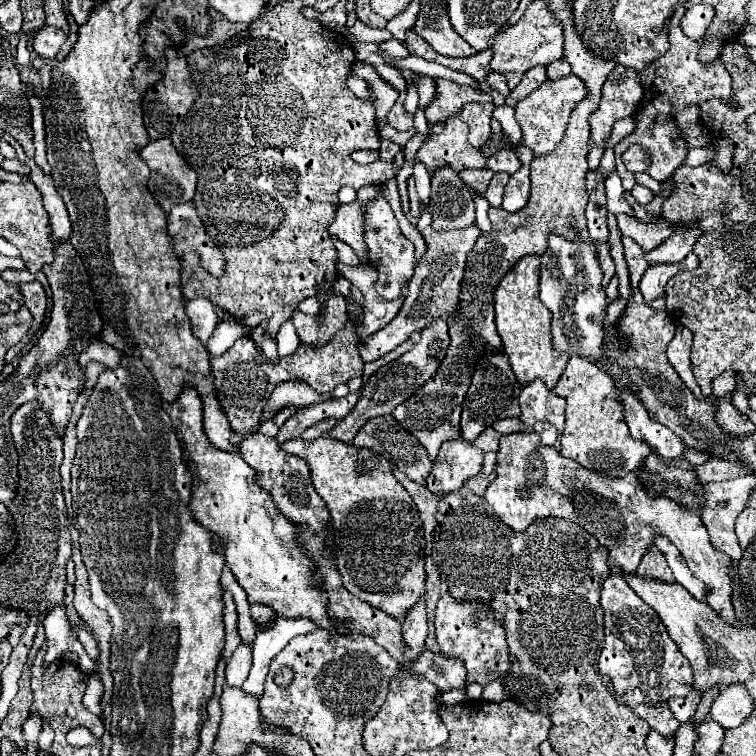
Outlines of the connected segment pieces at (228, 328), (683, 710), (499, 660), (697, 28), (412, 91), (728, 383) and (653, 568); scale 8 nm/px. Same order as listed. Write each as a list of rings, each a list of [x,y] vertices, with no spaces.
[[[228,320],[228,322],[220,322],[218,328],[214,330],[212,338],[208,340],[206,348],[212,356],[222,356],[238,338],[244,336],[244,326],[234,322],[234,320]]]
[[[692,690],[686,698],[670,698],[668,706],[670,706],[670,709],[672,710],[674,716],[676,716],[676,719],[680,720],[680,722],[684,724],[686,720],[690,720],[690,718],[694,716],[698,702],[700,702],[700,694],[698,694],[696,690]]]
[[[448,592],[442,594],[442,598],[438,600],[436,606],[436,640],[440,644],[440,652],[444,656],[450,658],[460,658],[468,670],[468,682],[476,680],[478,684],[488,684],[492,680],[496,680],[500,674],[508,672],[510,668],[510,652],[508,652],[508,644],[506,644],[506,628],[500,620],[476,620],[476,602],[472,600],[454,600],[454,596],[450,596]]]
[[[704,4],[692,6],[692,8],[684,14],[684,20],[682,20],[680,26],[682,26],[682,30],[684,30],[686,36],[698,40],[698,38],[704,34],[704,30],[710,26],[712,16],[714,16],[714,10],[712,10],[710,6],[704,6]]]
[[[408,86],[408,90],[406,90],[406,100],[404,100],[404,112],[406,112],[406,114],[414,114],[416,108],[418,108],[418,92],[416,92],[416,88]]]
[[[730,370],[724,372],[724,374],[720,374],[720,380],[716,380],[714,396],[724,396],[724,394],[732,392],[734,390],[734,378],[736,378],[736,374],[730,372]]]
[[[654,544],[644,554],[644,558],[642,558],[636,574],[642,576],[642,578],[660,580],[660,582],[668,582],[668,584],[676,582],[674,576],[672,576],[672,572],[670,572],[670,568],[668,568],[668,564],[666,564],[666,560],[664,560],[664,556],[662,556],[662,552]]]

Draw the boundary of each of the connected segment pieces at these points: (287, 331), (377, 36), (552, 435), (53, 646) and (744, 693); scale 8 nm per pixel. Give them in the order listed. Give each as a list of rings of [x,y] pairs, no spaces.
[[[290,320],[280,326],[280,330],[276,334],[276,342],[278,342],[278,354],[280,356],[288,356],[298,348],[300,340],[298,340],[296,328],[294,328],[294,324]]]
[[[358,20],[358,24],[354,24],[354,28],[350,30],[350,36],[354,36],[354,40],[369,42],[384,42],[391,39],[391,33],[387,29],[378,30],[362,24]]]
[[[546,422],[534,424],[534,432],[538,432],[540,438],[542,438],[542,444],[548,444],[548,446],[552,446],[556,442],[556,436],[558,436],[558,430],[552,424],[546,424]]]
[[[64,606],[52,608],[52,612],[44,620],[44,632],[46,632],[46,654],[44,654],[46,664],[52,664],[56,658],[70,650],[78,654],[78,664],[84,674],[94,672],[94,660],[90,660],[82,644],[78,644],[78,636],[74,636]]]
[[[732,684],[714,700],[710,714],[722,728],[738,728],[752,714],[752,696],[742,684]]]

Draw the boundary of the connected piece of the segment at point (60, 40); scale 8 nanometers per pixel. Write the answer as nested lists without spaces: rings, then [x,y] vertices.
[[[44,26],[34,34],[34,50],[42,56],[42,58],[56,58],[62,44],[66,42],[68,34],[64,34],[62,30],[54,28],[54,26]]]

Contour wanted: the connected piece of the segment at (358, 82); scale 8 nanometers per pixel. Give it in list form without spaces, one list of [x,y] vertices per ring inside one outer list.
[[[350,74],[350,76],[348,76],[348,88],[350,88],[358,98],[362,98],[362,100],[366,100],[366,102],[374,102],[367,82],[364,79],[358,78],[356,74]]]

